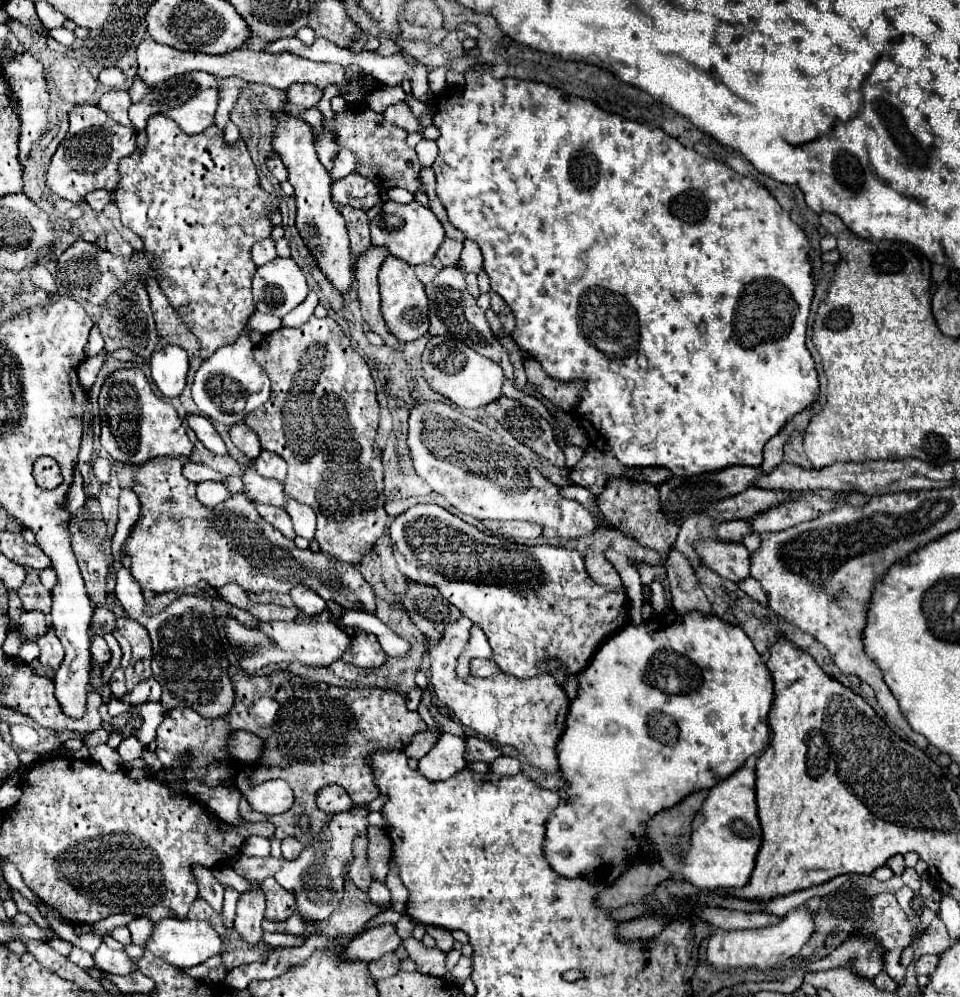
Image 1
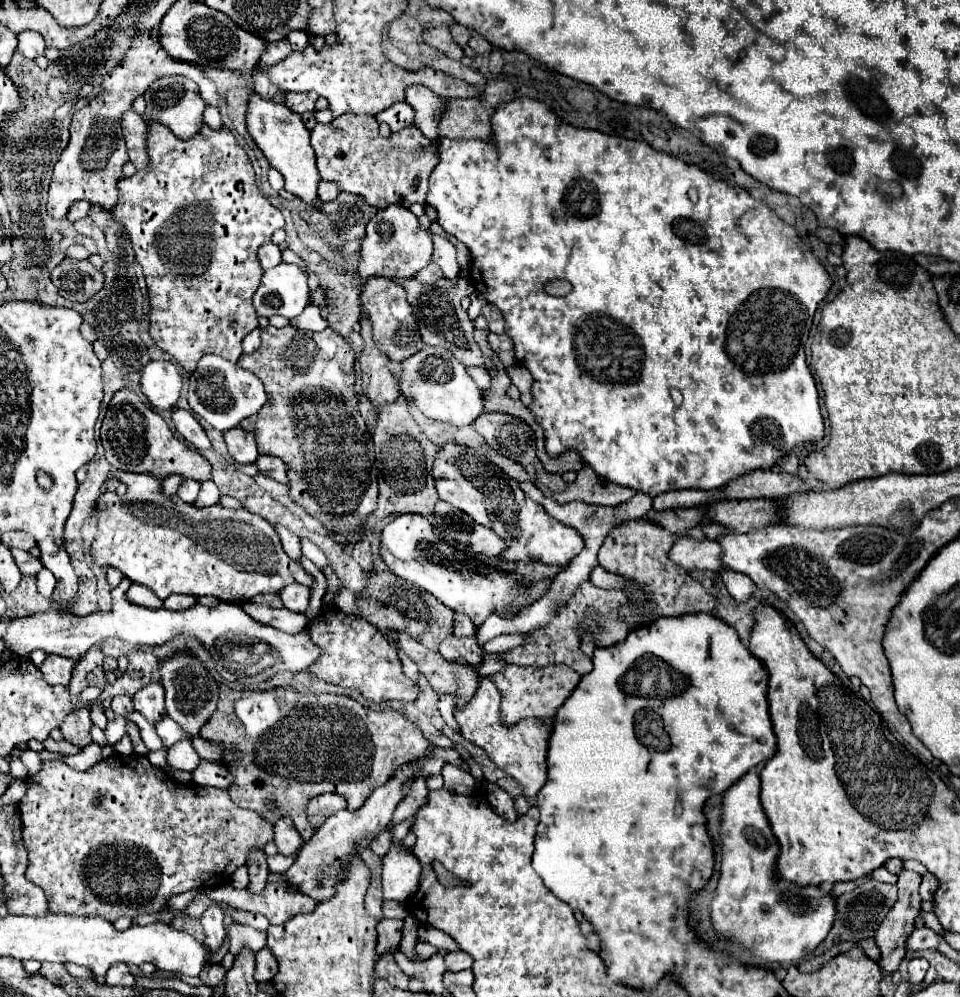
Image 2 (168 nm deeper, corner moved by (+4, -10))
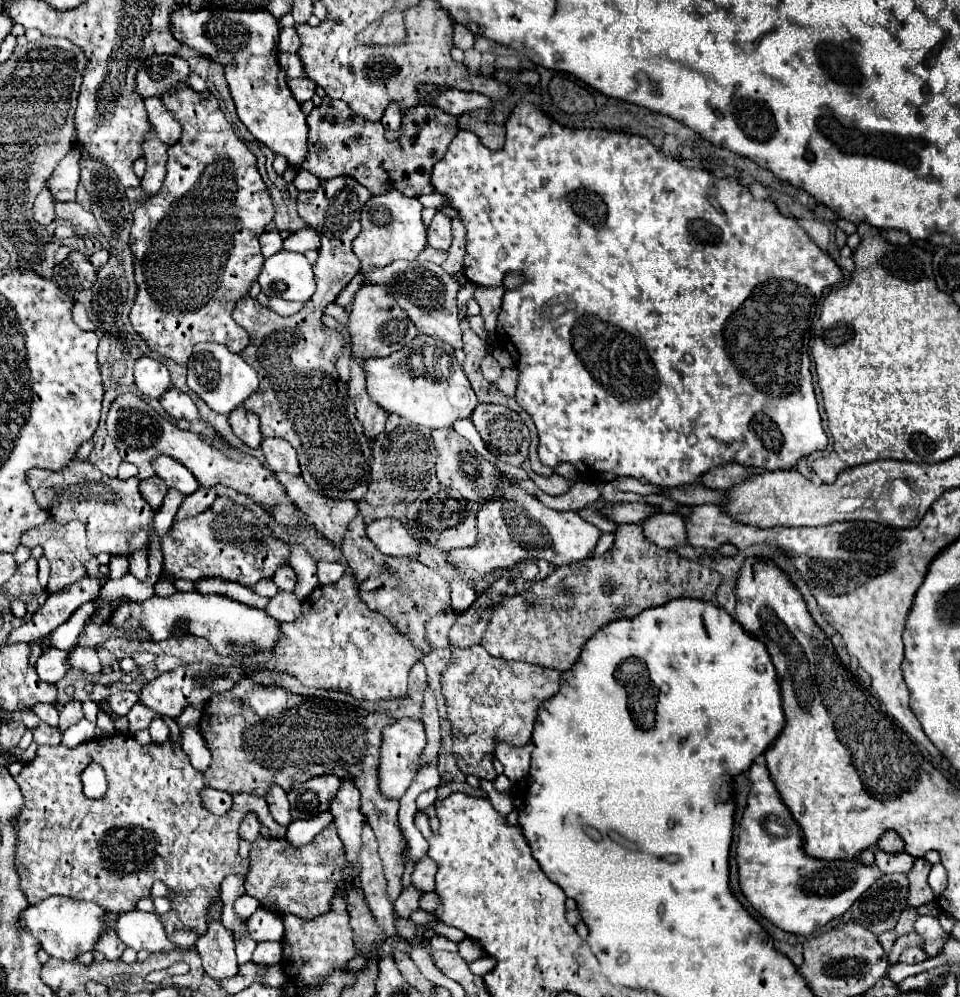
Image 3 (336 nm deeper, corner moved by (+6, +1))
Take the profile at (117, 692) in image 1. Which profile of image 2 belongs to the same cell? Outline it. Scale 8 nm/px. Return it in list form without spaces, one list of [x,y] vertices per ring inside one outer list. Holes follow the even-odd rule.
[[[117,695],[111,699],[111,709],[115,711],[115,715],[121,715],[121,717],[127,717],[133,709],[133,703],[131,703],[131,697],[125,697],[125,695]]]

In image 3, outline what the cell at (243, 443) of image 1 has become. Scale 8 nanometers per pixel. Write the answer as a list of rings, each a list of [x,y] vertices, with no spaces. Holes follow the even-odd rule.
[[[239,406],[239,408],[235,408],[235,412],[229,414],[229,422],[231,422],[235,436],[239,436],[247,446],[251,446],[251,448],[261,446],[263,436],[259,430],[259,416],[255,416],[253,412],[247,412],[243,406]]]

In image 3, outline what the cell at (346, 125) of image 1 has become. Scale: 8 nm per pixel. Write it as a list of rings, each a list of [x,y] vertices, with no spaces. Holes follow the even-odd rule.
[[[323,98],[321,106],[315,106],[307,116],[309,138],[307,158],[301,168],[319,176],[321,180],[335,176],[353,176],[371,194],[383,194],[387,190],[399,190],[405,196],[419,198],[431,194],[431,168],[445,156],[455,132],[459,132],[457,116],[451,116],[433,106],[417,106],[403,118],[403,136],[389,142],[385,140],[385,128],[379,122],[363,120],[353,114],[343,100]]]

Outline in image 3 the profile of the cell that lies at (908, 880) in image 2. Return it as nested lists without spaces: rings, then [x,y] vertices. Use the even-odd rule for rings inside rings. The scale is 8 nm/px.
[[[917,858],[913,870],[907,874],[909,876],[909,896],[907,896],[907,904],[909,906],[923,906],[925,902],[933,902],[935,894],[931,890],[931,886],[927,884],[927,876],[929,876],[931,864],[925,858]]]

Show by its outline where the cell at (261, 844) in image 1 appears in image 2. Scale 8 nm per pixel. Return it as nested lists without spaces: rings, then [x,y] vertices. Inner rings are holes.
[[[275,855],[275,857],[267,857],[267,865],[271,873],[283,873],[293,865],[293,857],[285,857],[285,855]]]

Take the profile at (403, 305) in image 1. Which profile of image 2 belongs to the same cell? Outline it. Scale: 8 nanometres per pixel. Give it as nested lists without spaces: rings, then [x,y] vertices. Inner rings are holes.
[[[369,277],[365,281],[365,291],[361,293],[361,309],[373,321],[373,341],[375,345],[393,361],[405,361],[423,347],[413,311],[407,301],[407,291],[401,283],[385,277]]]

